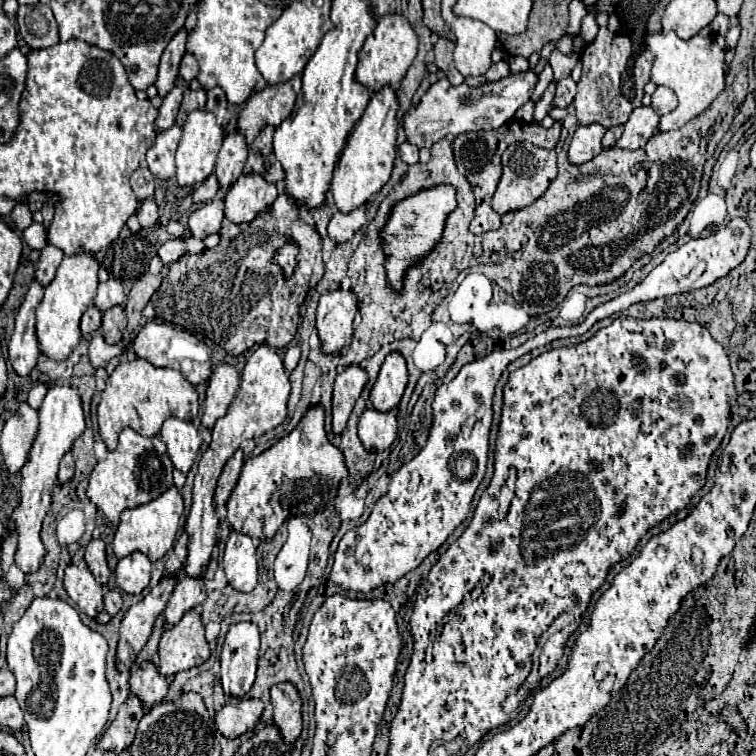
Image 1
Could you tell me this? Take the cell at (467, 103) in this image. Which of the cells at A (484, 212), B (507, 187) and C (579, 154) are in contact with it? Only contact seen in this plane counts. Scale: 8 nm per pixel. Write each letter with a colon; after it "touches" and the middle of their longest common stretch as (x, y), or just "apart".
A: touches (484, 130)
B: apart
C: apart

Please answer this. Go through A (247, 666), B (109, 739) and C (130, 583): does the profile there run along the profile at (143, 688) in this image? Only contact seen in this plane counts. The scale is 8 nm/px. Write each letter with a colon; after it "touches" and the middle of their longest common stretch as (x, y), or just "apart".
A: apart
B: touches (138, 698)
C: apart

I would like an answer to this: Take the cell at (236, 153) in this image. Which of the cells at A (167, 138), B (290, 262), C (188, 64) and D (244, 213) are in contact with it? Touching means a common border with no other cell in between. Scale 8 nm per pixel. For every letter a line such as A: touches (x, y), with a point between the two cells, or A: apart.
A: apart
B: apart
C: apart
D: touches (236, 180)

